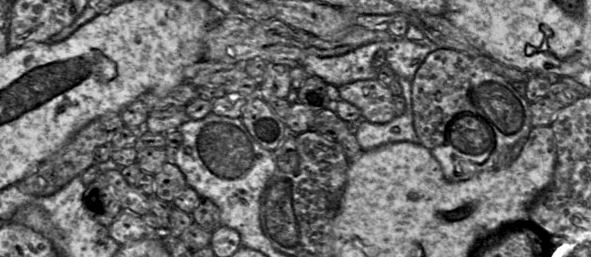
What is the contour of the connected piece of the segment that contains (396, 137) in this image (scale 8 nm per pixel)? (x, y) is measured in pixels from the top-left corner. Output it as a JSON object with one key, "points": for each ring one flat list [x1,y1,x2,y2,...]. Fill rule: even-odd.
{"points":[[398,77,397,80,405,99,404,113,384,124,370,123,366,120,360,120,355,124,355,135,362,151,394,142,420,144,413,125,412,82,403,77]]}

